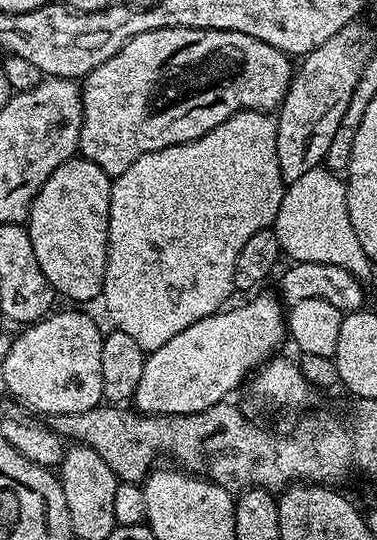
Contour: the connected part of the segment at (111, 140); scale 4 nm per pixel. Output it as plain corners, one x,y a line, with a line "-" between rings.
181,26
142,32
142,36
134,36
134,40
110,56
106,64
98,64
98,68
82,80
79,157
98,164
102,172
115,176
126,172
138,156
198,140
238,112
275,111
292,82
292,62
293,59
278,48
270,48
270,44
254,40
254,36
242,36
242,32
195,30

